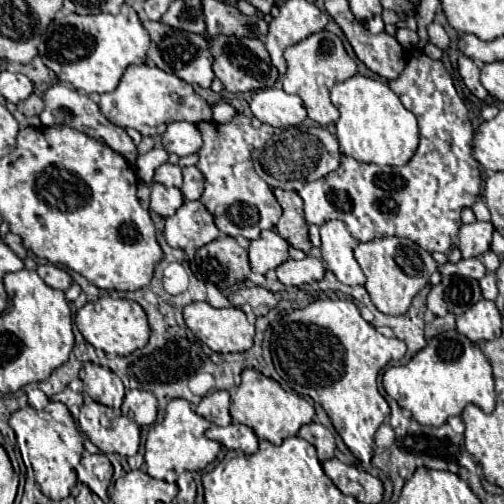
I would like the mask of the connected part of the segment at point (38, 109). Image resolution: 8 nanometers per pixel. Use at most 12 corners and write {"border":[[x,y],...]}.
{"border":[[31,94],[19,110],[31,118],[43,112],[43,98]]}

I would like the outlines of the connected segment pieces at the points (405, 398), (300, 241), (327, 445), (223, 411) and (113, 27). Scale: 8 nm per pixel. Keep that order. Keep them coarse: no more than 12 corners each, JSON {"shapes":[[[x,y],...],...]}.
{"shapes":[[[457,330],[431,338],[383,388],[423,426],[467,404],[493,412],[489,360]],[[273,190],[283,208],[279,236],[309,254],[311,242],[297,192]],[[319,422],[301,426],[299,436],[317,448],[321,462],[333,458],[335,438]],[[217,390],[197,404],[197,414],[217,426],[231,424],[229,392]],[[135,10],[67,14],[41,36],[49,70],[85,94],[147,60]]]}

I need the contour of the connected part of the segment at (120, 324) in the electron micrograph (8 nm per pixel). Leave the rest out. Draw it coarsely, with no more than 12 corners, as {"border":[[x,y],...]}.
{"border":[[99,298],[77,310],[83,338],[127,356],[149,340],[143,308]]}

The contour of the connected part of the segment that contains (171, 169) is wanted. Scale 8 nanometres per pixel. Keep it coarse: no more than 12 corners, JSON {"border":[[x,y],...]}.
{"border":[[161,164],[153,182],[181,188],[183,176],[177,164]]}

